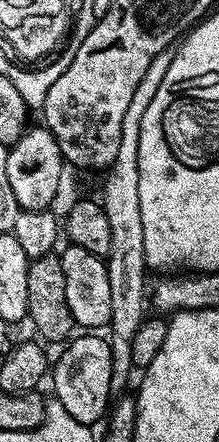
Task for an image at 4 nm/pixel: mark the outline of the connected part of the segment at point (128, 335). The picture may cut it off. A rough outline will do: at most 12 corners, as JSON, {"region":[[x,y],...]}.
{"region":[[171,50],[158,53],[122,117],[102,206],[110,224],[112,393],[134,374],[150,291],[138,137]]}

